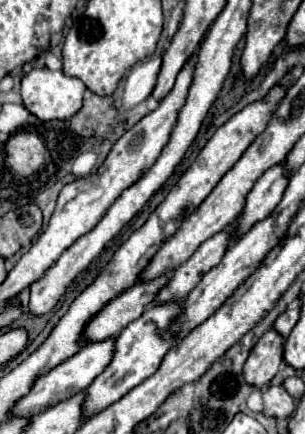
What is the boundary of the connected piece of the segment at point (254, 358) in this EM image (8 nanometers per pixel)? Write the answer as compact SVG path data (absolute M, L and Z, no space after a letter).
M273 328L259 338L243 368L243 376L249 386L263 388L271 382L283 362L283 342L285 340Z

